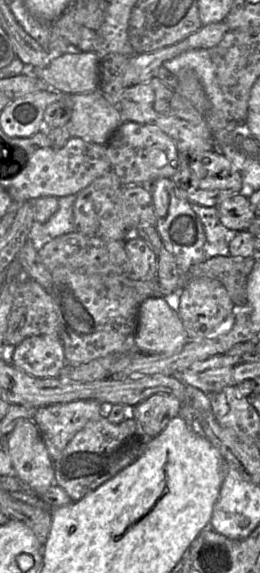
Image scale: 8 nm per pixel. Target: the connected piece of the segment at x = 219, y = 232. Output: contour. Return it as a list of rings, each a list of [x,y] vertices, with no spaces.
[[[191,203],[191,205],[205,227],[207,239],[205,252],[207,257],[230,255],[229,243],[234,232],[231,232],[221,223],[217,207],[206,207],[197,203]]]

